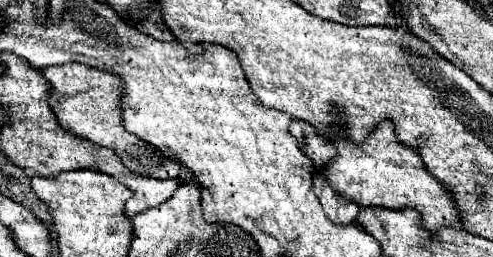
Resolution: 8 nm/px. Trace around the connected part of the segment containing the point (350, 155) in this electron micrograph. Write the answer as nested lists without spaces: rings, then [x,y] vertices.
[[[380,122],[362,146],[352,144],[340,130],[332,144],[338,150],[338,156],[334,158],[332,166],[324,170],[324,178],[344,198],[350,198],[358,206],[382,206],[392,210],[400,210],[404,206],[414,208],[420,212],[422,224],[430,226],[430,230],[460,226],[460,216],[456,214],[458,210],[454,210],[454,202],[450,204],[448,190],[428,174],[416,150],[394,140],[394,126],[390,122]]]

